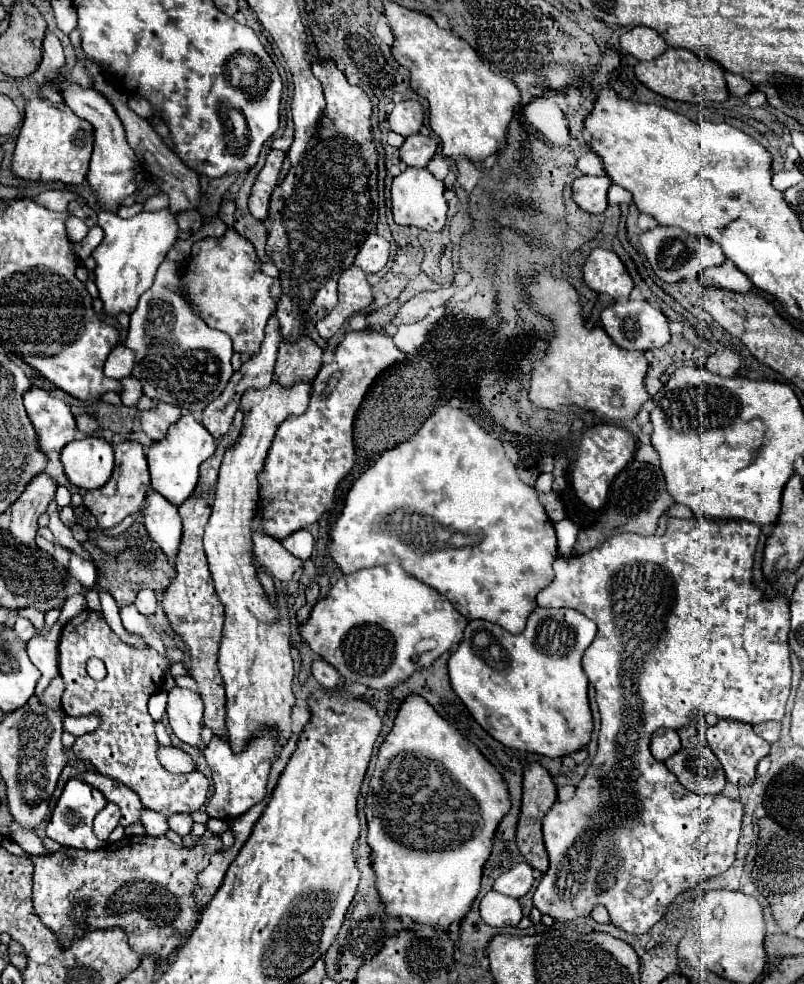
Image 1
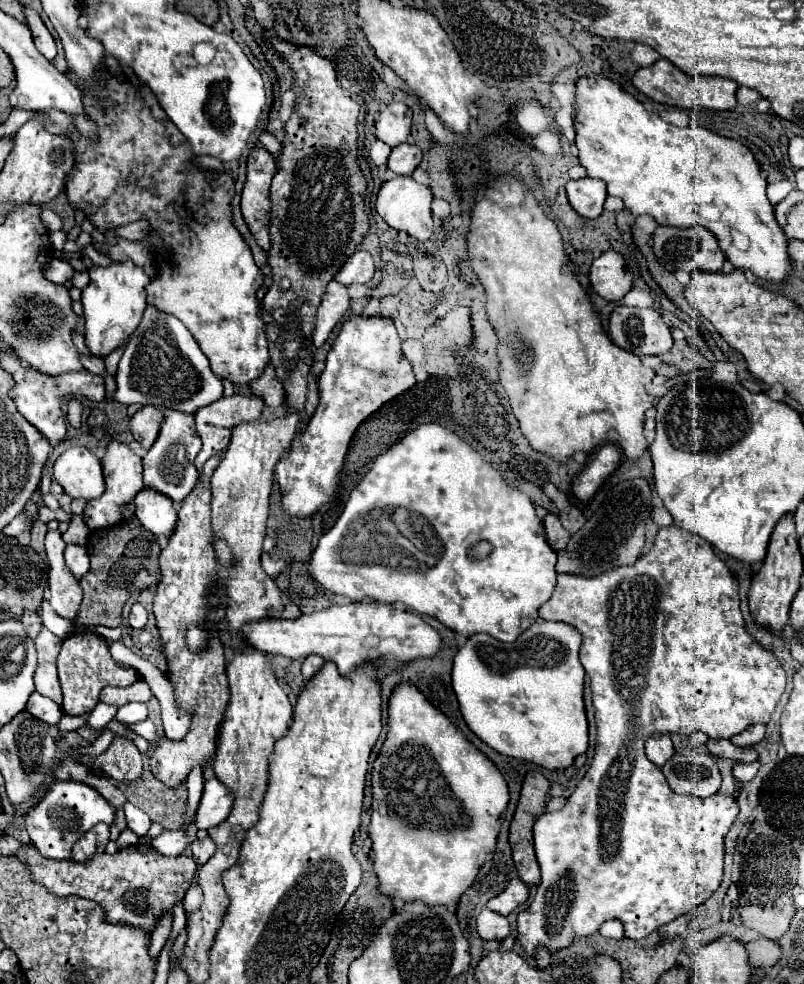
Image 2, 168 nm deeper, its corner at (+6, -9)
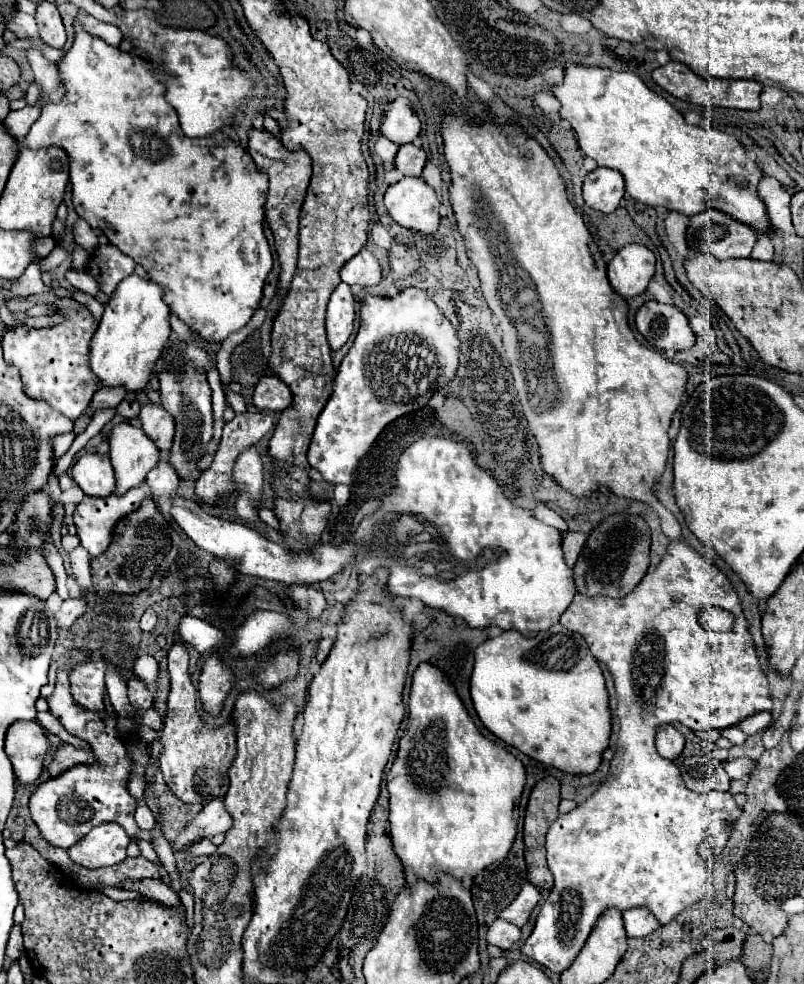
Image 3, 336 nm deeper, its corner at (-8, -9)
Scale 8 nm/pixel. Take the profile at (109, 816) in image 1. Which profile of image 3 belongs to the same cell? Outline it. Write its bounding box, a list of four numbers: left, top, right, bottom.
[68,823,130,869]

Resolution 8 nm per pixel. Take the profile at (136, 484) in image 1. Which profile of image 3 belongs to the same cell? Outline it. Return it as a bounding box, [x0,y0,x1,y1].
[110,423,158,495]

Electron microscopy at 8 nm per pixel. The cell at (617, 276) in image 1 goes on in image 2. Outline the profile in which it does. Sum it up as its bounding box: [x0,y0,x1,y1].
[590,251,632,301]

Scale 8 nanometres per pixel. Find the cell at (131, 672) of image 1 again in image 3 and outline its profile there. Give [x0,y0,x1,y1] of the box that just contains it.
[70,659,106,711]

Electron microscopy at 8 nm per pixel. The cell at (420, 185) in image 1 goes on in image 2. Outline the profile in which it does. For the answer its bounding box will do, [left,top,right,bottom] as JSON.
[376,177,434,241]

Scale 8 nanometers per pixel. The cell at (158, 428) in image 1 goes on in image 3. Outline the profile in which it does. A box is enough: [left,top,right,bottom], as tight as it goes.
[140,403,174,451]

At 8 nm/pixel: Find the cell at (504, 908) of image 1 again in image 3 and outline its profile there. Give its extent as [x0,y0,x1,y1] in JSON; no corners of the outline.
[486,919,520,951]

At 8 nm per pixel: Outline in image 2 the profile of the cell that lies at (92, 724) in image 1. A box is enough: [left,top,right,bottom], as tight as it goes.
[84,703,116,733]

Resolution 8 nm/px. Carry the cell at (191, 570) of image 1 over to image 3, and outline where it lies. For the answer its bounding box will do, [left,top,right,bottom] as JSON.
[160,645,236,803]

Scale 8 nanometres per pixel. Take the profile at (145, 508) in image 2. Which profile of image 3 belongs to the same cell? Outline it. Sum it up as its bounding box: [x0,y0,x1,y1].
[146,461,178,501]

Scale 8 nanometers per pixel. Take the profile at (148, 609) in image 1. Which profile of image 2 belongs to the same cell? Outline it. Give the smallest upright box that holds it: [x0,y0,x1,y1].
[130,603,148,629]

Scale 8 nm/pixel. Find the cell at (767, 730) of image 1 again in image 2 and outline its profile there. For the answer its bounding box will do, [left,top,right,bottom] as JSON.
[730,725,766,747]

